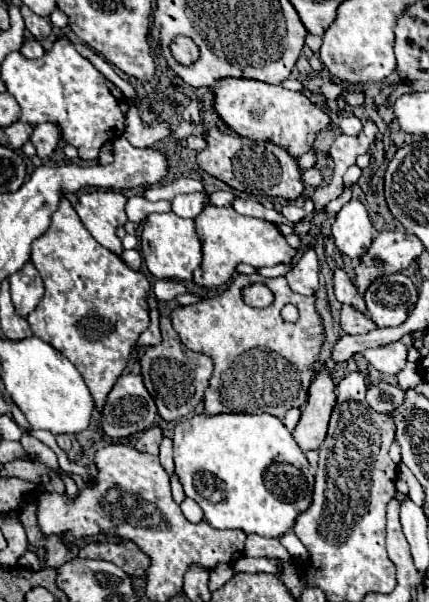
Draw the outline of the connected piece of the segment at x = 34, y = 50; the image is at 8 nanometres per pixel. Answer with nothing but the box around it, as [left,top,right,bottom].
[21,39,43,59]

